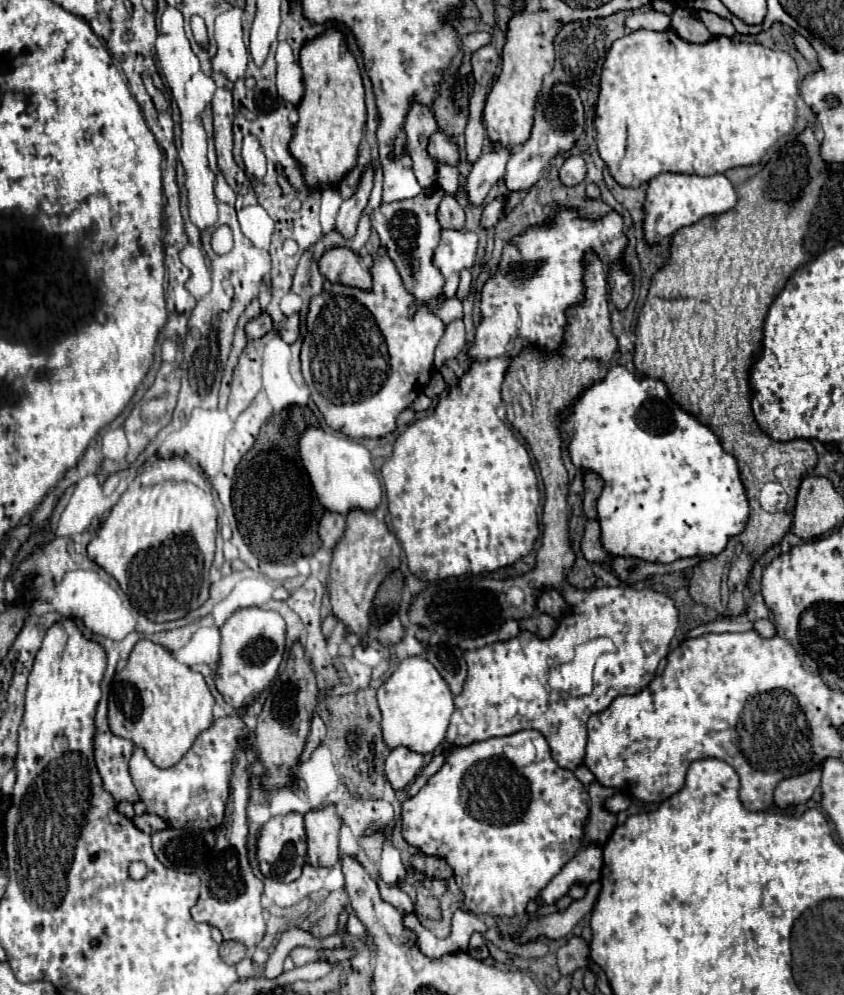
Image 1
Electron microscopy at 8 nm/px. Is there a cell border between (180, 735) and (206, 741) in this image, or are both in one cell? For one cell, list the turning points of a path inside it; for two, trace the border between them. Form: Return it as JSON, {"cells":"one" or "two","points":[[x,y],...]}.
{"cells":"two","points":[[177,763],[187,753],[187,750],[191,748],[197,736],[211,726],[214,718]]}

